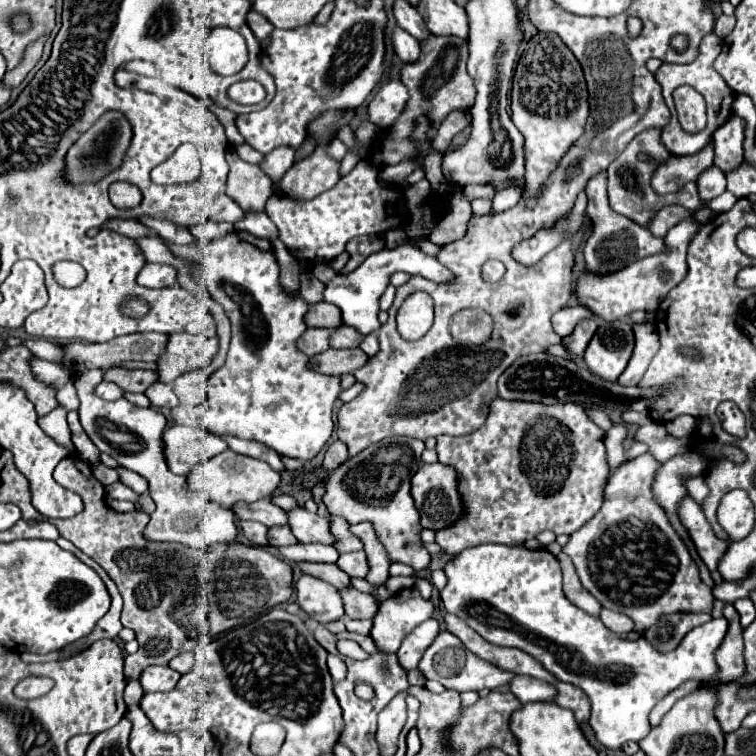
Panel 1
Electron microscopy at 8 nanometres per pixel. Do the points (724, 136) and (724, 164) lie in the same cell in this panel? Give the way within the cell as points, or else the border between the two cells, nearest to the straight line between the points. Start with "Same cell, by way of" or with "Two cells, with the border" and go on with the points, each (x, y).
Same cell, by way of (719, 138)

